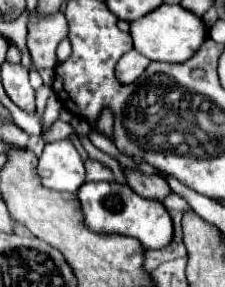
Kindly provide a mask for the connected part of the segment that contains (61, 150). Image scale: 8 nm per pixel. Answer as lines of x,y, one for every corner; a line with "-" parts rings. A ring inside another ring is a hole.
70,139
46,143
38,161
38,175
42,185
54,191
76,193
84,179
84,163

